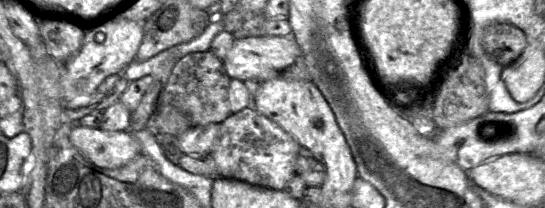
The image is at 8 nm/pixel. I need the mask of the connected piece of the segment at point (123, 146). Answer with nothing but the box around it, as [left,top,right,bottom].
[69,123,141,168]

